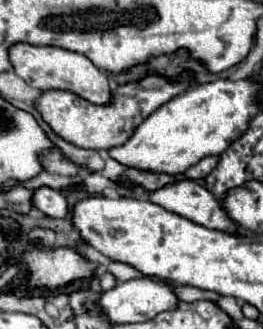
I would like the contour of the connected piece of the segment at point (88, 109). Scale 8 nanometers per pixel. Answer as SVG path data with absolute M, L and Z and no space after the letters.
M183 71L175 79L167 79L157 73L147 73L135 85L125 83L117 87L107 105L93 105L69 91L45 91L41 99L35 103L35 107L43 115L45 123L49 123L51 129L65 141L83 149L111 149L123 145L139 127L139 123L143 123L155 109L159 109L175 95L185 93L193 85L195 85L193 71Z

